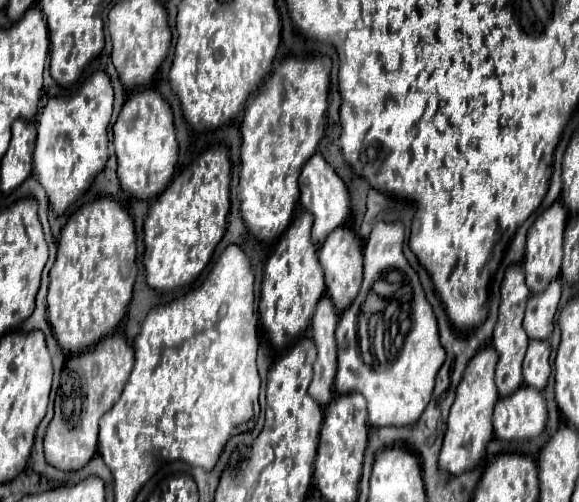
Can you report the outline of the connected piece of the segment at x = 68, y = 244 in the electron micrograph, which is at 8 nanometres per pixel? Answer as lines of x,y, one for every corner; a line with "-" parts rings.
102,195
68,217
48,287
48,321
66,353
84,351
118,327
132,297
136,271
134,221
118,201

